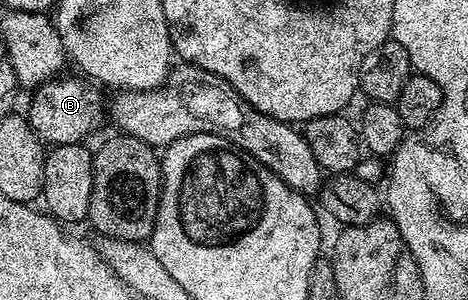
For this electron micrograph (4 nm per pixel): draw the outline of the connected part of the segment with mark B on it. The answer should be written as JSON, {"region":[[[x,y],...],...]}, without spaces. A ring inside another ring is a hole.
{"region":[[[55,77],[37,86],[28,105],[26,120],[29,128],[43,144],[55,147],[58,145],[81,144],[90,133],[94,132],[106,117],[102,109],[102,99],[95,86],[88,86],[85,80],[74,77]]]}

